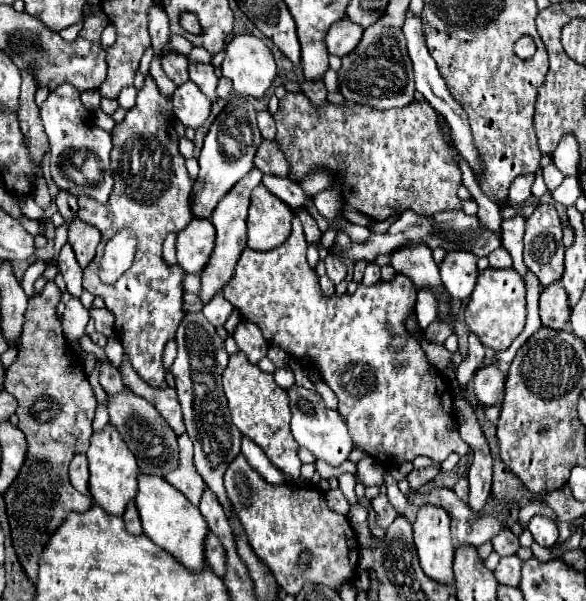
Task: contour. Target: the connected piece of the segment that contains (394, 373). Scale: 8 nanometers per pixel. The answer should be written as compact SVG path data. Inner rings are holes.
M294 218L290 240L286 240L280 248L268 252L244 248L234 276L220 292L234 308L240 310L244 320L258 324L268 344L280 346L298 360L312 362L322 380L338 396L338 412L344 418L354 444L386 468L392 468L392 464L412 462L416 456L428 456L436 462L444 462L448 454L454 452L458 456L466 456L470 446L458 432L452 408L452 390L424 354L418 336L408 334L406 330L406 318L414 314L418 294L412 280L404 274L396 274L394 280L388 282L358 286L354 294L324 296L316 270L308 266L306 246L308 242L302 224Z

